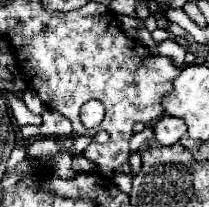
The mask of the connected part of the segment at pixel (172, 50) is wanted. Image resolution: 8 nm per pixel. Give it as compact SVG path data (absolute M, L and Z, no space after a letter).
M166 39L166 41L160 41L160 43L158 43L158 53L160 53L160 55L170 57L176 65L182 65L182 63L184 63L186 49L184 49L184 47L180 47L176 41Z

